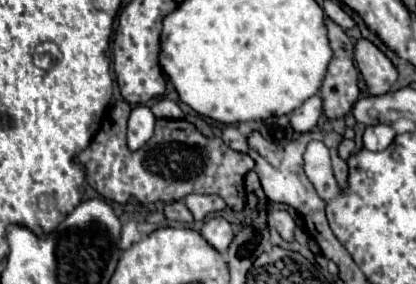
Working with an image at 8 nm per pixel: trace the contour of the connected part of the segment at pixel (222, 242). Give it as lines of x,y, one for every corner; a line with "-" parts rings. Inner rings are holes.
214,217
210,221
204,223
200,235
220,253
226,253
226,247
232,243
234,239
234,231
232,231
232,225
222,219
222,217

